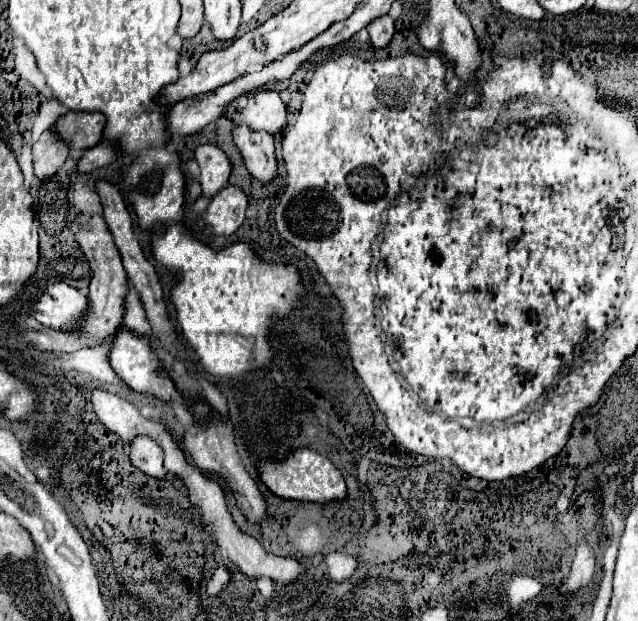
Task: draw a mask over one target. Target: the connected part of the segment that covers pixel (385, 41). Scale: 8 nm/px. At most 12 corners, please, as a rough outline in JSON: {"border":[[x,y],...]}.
{"border":[[391,16],[367,26],[375,48],[387,48],[395,32]]}

